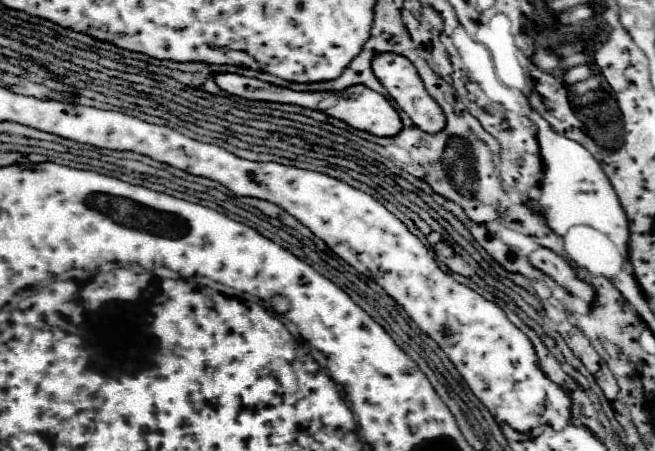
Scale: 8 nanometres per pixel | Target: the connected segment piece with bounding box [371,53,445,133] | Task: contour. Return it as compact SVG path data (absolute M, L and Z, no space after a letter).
M381 53L377 57L373 57L371 61L371 69L375 73L375 77L381 81L381 85L387 89L387 93L397 101L397 105L413 119L413 123L427 131L427 133L437 133L439 129L443 129L443 111L439 109L439 105L431 99L431 95L427 93L427 89L423 87L423 81L415 69L415 65L407 59L401 57L397 53Z

